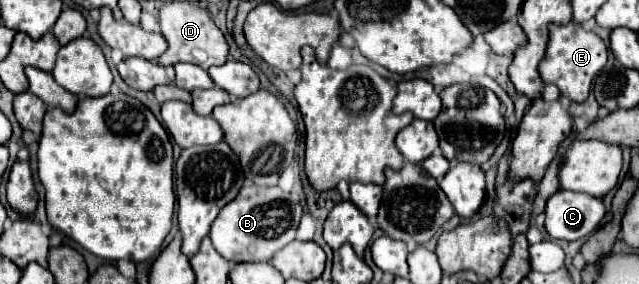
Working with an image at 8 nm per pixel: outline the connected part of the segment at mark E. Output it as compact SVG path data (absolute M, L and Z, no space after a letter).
M571 21L567 25L549 25L549 43L543 61L539 63L539 73L545 83L555 85L561 95L571 101L583 103L589 95L593 77L603 69L607 63L607 47L601 37L593 31L585 31L579 23Z

